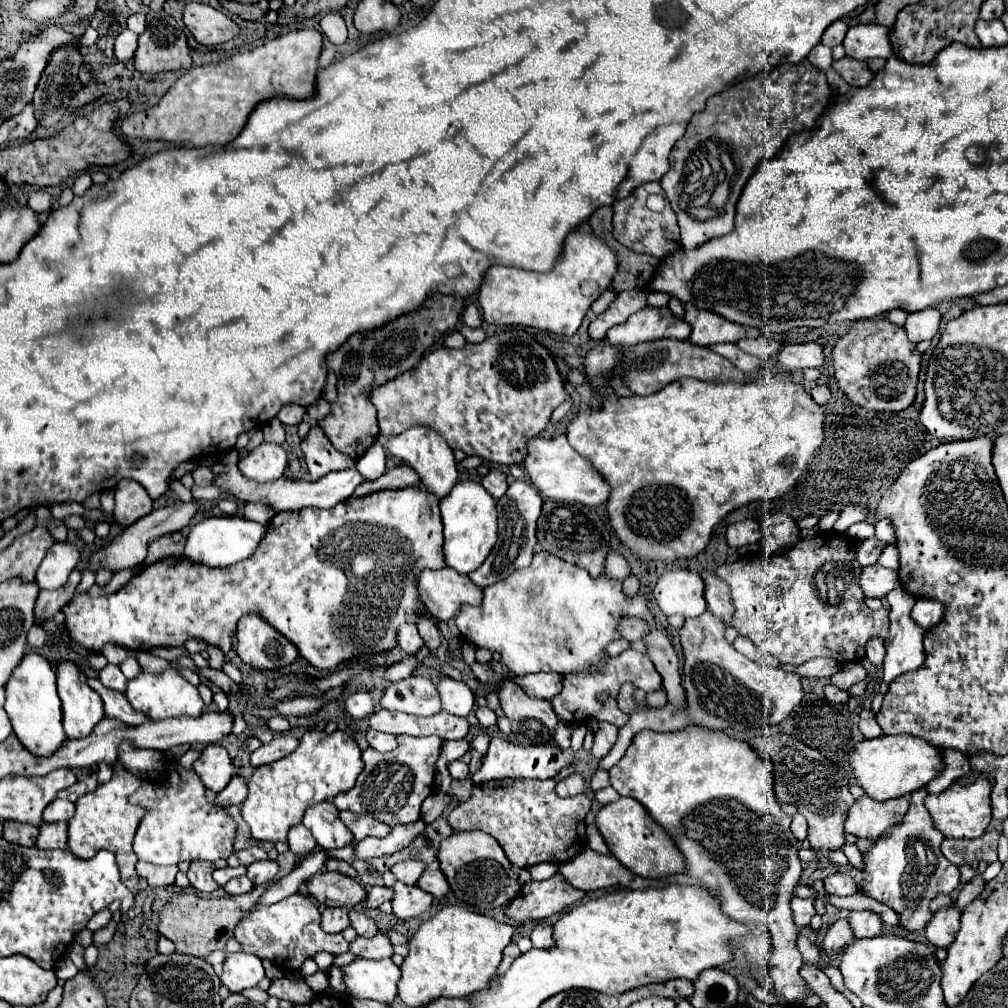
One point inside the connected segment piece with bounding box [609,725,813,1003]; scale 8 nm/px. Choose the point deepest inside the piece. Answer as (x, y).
(713, 795)

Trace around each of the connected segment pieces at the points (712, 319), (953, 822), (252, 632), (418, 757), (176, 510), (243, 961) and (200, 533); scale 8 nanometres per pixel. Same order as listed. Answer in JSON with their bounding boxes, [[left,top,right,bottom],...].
[[685,305,747,347],[925,777,991,839],[237,613,299,669],[333,735,441,825],[89,499,201,571],[221,953,265,993],[183,517,265,567]]

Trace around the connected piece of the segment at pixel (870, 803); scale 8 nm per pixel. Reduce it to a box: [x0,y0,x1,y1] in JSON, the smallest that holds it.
[845,795,909,841]

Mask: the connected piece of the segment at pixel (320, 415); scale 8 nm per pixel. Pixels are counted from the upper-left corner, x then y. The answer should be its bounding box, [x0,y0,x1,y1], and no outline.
[307,398,330,421]

